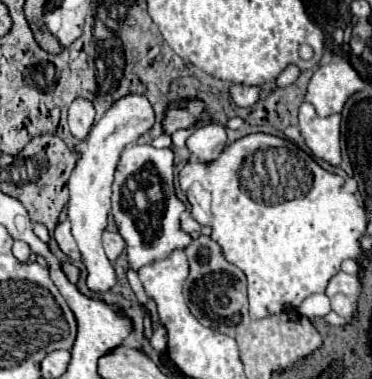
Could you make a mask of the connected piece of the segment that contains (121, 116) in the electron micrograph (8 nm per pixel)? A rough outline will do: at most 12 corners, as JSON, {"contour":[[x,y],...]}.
{"contour":[[143,95],[115,101],[69,179],[67,215],[91,291],[117,275],[101,247],[119,155],[155,123]]}

